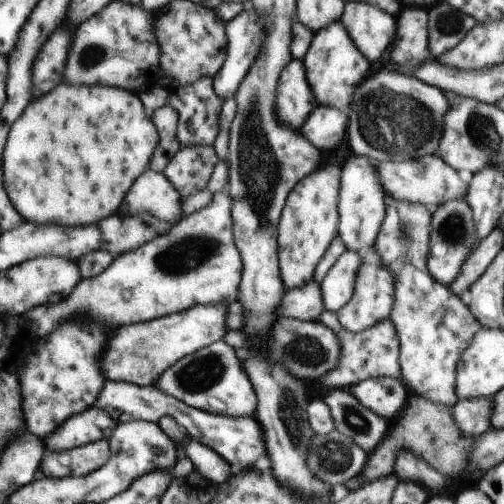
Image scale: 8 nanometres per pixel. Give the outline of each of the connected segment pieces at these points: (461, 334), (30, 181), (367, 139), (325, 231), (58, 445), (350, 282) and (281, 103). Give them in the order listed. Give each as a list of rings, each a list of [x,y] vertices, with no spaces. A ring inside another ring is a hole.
[[[387,198],[386,204],[385,219],[373,246],[395,278],[394,306],[388,318],[394,323],[399,338],[401,379],[410,394],[420,395],[433,403],[448,405],[452,408],[459,399],[455,393],[458,361],[483,326],[470,310],[467,299],[456,296],[450,287],[434,280],[428,270],[432,216],[429,210],[420,203],[412,204],[392,198]]]
[[[60,84],[56,86],[50,94],[42,96],[40,100],[32,102],[24,114],[14,122],[14,128],[10,130],[8,138],[6,139],[5,149],[3,152],[2,172],[3,183],[6,194],[9,196],[10,202],[14,205],[14,208],[18,211],[18,214],[24,221],[28,220],[28,223],[34,222],[34,224],[60,224],[60,226],[84,226],[84,224],[94,224],[94,222],[100,222],[102,218],[108,218],[112,216],[126,192],[130,190],[130,186],[134,184],[134,180],[146,170],[146,166],[150,164],[150,158],[152,158],[152,152],[156,148],[156,144],[159,141],[159,134],[154,124],[144,116],[144,106],[140,102],[138,95],[130,94],[130,92],[124,92],[124,90],[118,90],[118,88],[106,88],[106,86],[66,86],[66,84]],[[58,154],[68,154],[68,160],[64,162],[64,168],[70,168],[74,172],[70,172],[70,176],[64,176],[64,168],[56,168],[56,164],[46,164],[48,160],[56,158]]]
[[[380,70],[372,77],[364,77],[352,96],[346,134],[356,155],[376,161],[401,161],[434,154],[443,128],[443,116],[449,109],[449,101],[441,89],[418,80],[414,75]]]
[[[326,158],[324,166],[314,174],[306,176],[290,191],[281,212],[278,225],[277,254],[279,271],[286,290],[297,289],[313,280],[314,268],[322,260],[328,245],[338,235],[339,212],[338,195],[342,164],[338,160],[336,166],[330,158]]]
[[[88,408],[80,414],[70,416],[60,424],[46,440],[46,448],[52,452],[64,452],[73,448],[110,438],[118,424],[100,408]]]
[[[346,249],[330,268],[321,284],[326,310],[338,312],[352,298],[360,265],[360,253]]]
[[[291,60],[280,73],[276,87],[276,116],[284,127],[300,132],[302,124],[316,108],[314,93],[306,78],[303,61]]]

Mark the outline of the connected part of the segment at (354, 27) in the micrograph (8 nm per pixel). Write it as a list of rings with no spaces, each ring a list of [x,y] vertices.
[[[365,1],[347,2],[341,23],[354,46],[370,63],[382,58],[384,50],[392,46],[390,42],[397,33],[397,19]]]

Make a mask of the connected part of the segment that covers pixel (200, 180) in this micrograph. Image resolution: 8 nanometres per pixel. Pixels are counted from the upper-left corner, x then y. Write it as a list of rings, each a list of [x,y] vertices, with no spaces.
[[[214,146],[181,147],[163,173],[180,196],[187,197],[207,188],[218,161]]]

